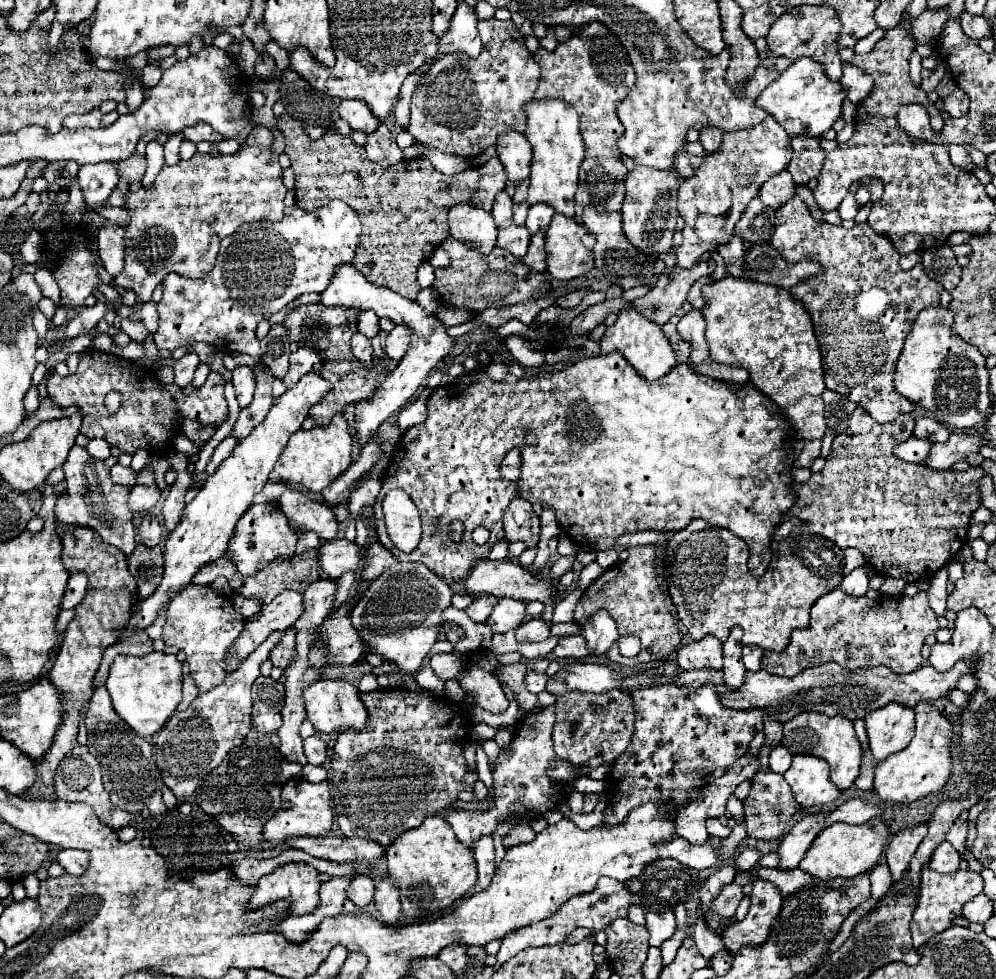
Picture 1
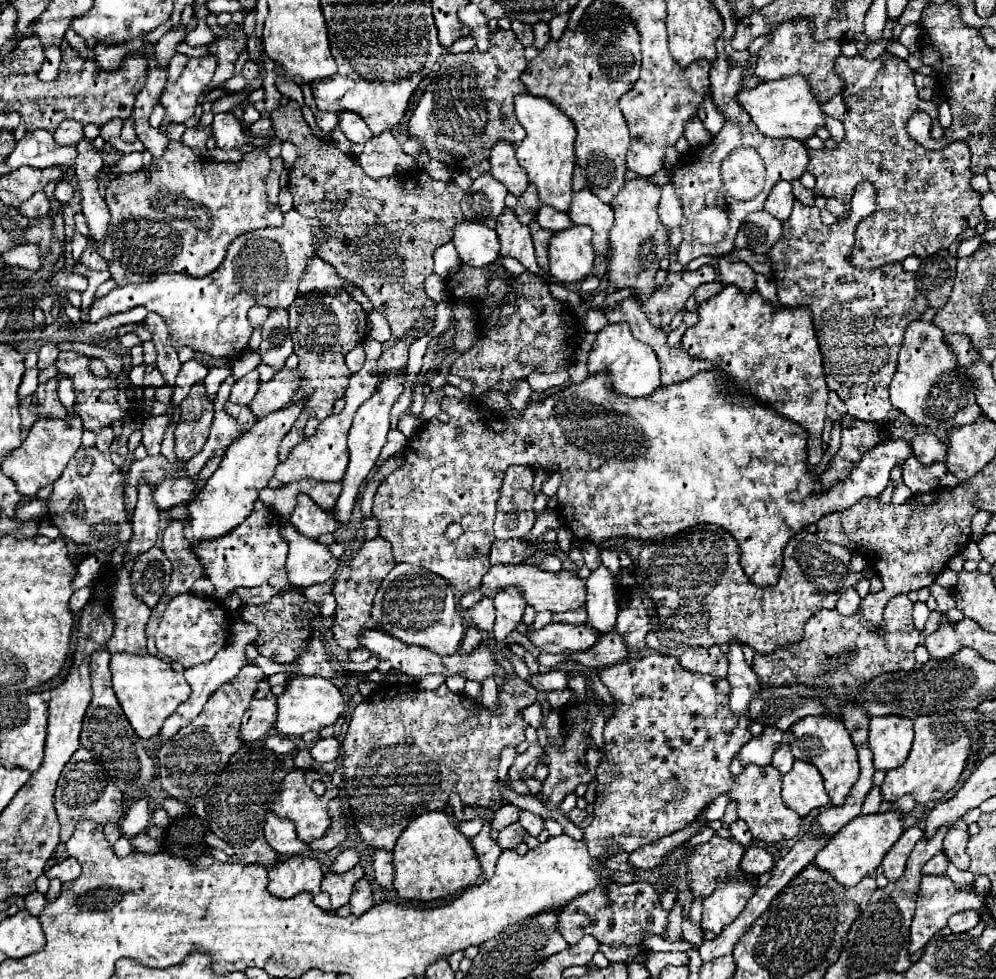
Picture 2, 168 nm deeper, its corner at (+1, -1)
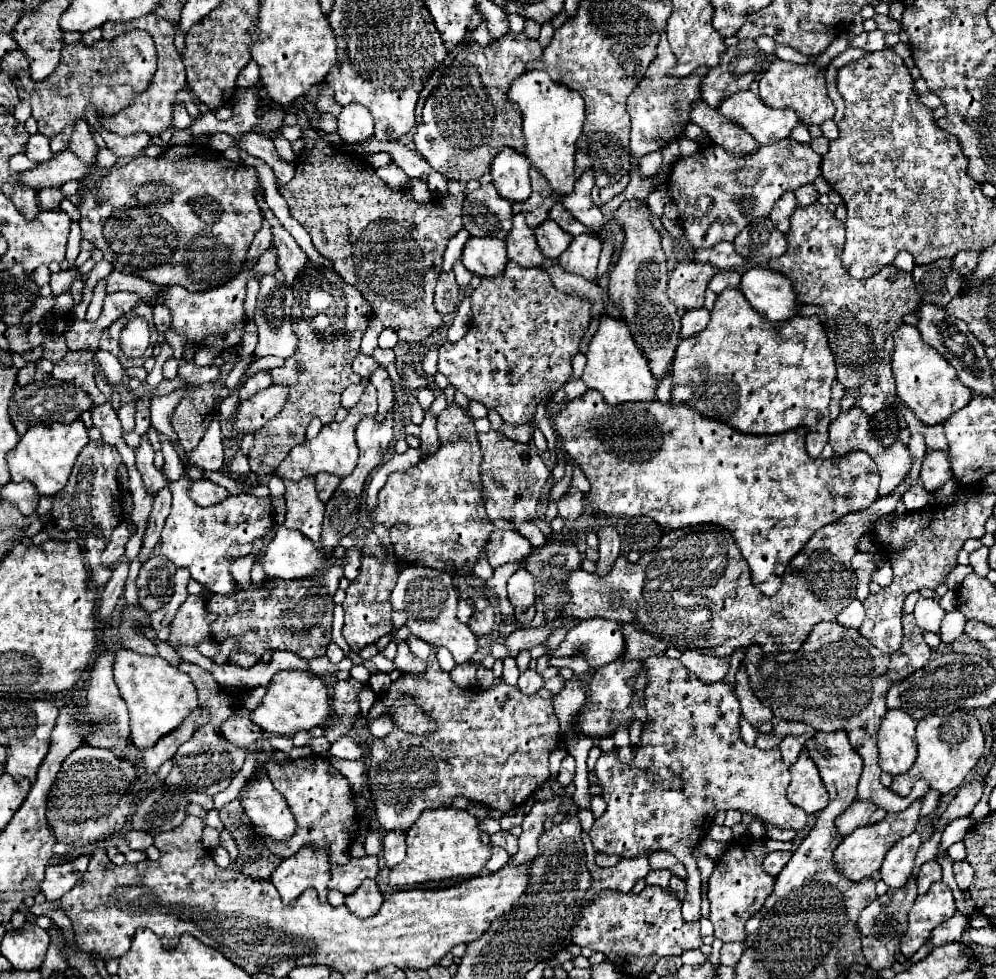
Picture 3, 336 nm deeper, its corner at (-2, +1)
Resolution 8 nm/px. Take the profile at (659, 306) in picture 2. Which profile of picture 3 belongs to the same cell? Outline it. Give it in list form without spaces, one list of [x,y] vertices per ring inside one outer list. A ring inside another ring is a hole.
[[[682,260],[670,274],[668,298],[676,304],[678,310],[702,308],[706,286],[714,274],[716,274],[714,266]]]

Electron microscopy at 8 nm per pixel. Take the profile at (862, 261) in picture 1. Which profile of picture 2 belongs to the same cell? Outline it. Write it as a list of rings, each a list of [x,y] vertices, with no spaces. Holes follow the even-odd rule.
[[[795,202],[791,218],[783,222],[781,238],[775,242],[767,256],[775,272],[773,282],[777,286],[779,302],[783,306],[805,306],[811,310],[829,390],[839,394],[853,418],[859,418],[863,422],[893,422],[899,410],[889,402],[887,388],[897,366],[897,354],[905,328],[909,326],[909,322],[919,320],[919,316],[927,308],[927,300],[915,288],[915,274],[905,272],[899,262],[875,270],[859,270],[849,264],[855,227],[849,218],[827,226],[821,222],[817,206]]]

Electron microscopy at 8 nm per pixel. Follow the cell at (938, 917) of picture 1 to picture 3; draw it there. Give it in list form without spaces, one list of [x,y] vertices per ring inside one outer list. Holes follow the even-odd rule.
[[[934,882],[930,890],[916,898],[908,912],[908,932],[902,938],[902,954],[910,958],[922,944],[930,940],[932,930],[956,912],[952,890],[944,882]]]

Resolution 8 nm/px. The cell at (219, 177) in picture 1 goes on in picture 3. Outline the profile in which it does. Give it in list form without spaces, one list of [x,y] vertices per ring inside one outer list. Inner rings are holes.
[[[170,146],[156,158],[144,154],[132,158],[84,192],[80,200],[82,238],[90,240],[116,272],[134,274],[158,286],[176,282],[188,286],[188,290],[206,290],[206,286],[226,282],[246,260],[248,246],[262,226],[262,210],[256,196],[256,168],[228,162],[212,152],[196,152],[190,146]]]

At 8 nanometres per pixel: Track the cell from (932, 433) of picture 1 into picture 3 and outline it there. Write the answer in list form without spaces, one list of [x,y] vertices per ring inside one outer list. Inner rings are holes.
[[[928,450],[928,454],[924,456],[924,462],[922,462],[922,472],[920,472],[922,486],[928,492],[934,492],[934,490],[942,488],[942,484],[950,476],[952,476],[952,472],[950,472],[946,454],[942,450]]]

